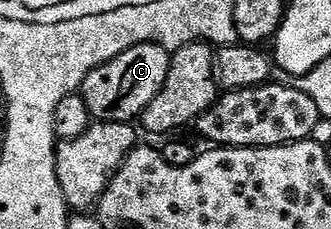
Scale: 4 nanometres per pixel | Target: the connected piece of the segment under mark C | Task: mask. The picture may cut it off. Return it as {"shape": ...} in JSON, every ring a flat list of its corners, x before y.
{"shape":[[157,43,134,45,90,72,78,93,86,101,86,109,90,109,93,120,101,123,132,123,143,116,150,101,154,101,162,85,166,85,171,60,167,47,159,47]]}

